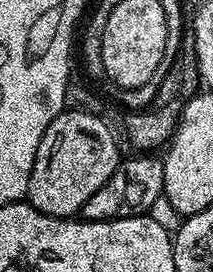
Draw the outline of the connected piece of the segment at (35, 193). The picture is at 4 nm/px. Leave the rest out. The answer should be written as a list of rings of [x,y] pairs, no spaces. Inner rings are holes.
[[[63,109],[44,129],[26,190],[26,199],[40,213],[57,219],[77,216],[92,193],[112,177],[120,162],[118,139],[104,120],[88,111]]]

